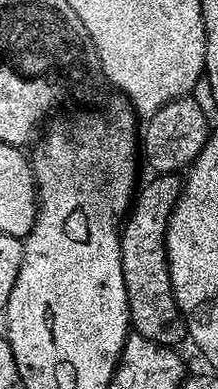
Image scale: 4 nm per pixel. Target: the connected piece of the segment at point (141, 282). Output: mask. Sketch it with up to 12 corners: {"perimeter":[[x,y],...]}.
{"perimeter":[[154,174],[121,232],[132,330],[186,342],[167,225],[180,174]]}

